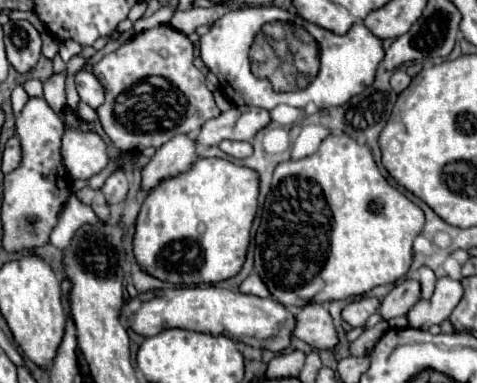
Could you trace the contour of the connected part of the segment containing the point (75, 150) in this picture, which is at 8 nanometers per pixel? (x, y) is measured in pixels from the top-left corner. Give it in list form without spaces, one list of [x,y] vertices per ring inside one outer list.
[[[65,131],[61,155],[73,179],[89,179],[109,163],[107,147],[97,133]]]

